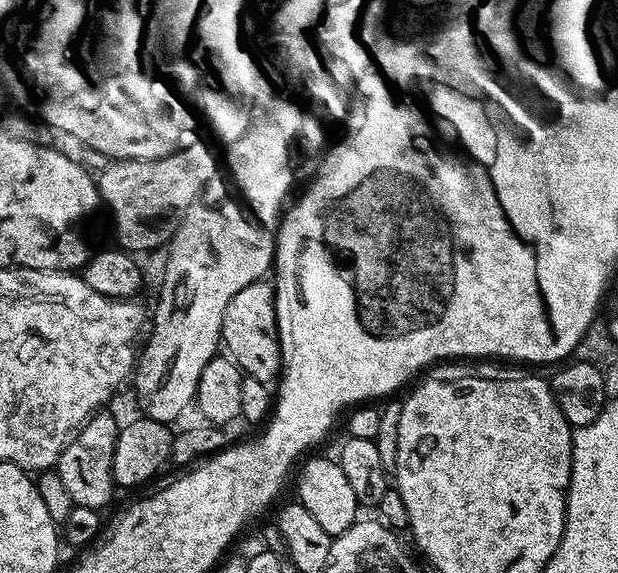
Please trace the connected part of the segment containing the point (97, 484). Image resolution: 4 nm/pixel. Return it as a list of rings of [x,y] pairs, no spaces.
[[[100,409],[88,417],[87,422],[67,440],[66,447],[59,454],[57,472],[59,483],[74,506],[103,509],[110,501],[111,494],[117,491],[116,481],[111,475],[111,465],[120,426],[120,420],[115,420],[107,409]]]

